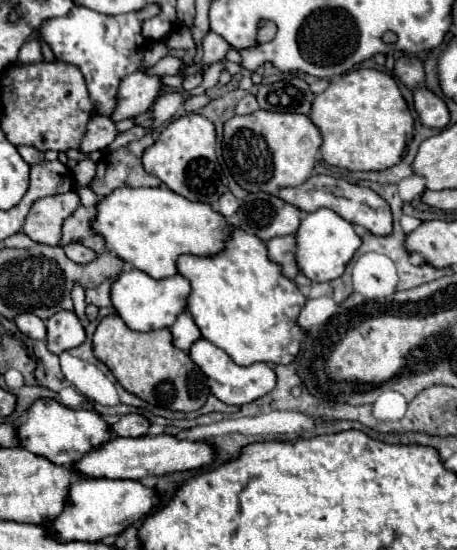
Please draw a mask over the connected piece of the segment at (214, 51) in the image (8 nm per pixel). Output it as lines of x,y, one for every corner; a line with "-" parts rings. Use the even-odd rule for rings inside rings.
209,30
207,36
205,36
205,40
203,40
203,58
201,58
201,64
213,64
217,60
223,60
225,52
229,48
231,46
219,34
215,34
213,30

